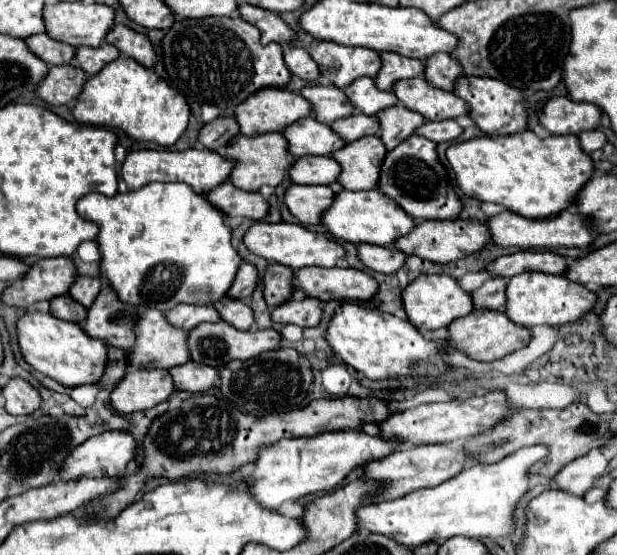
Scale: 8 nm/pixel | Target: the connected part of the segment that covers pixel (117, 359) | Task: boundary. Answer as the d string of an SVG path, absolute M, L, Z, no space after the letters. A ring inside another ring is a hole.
M108 348L108 358L110 358L110 362L106 364L106 374L102 376L102 382L98 382L100 386L118 384L118 382L122 380L122 376L126 374L126 368L128 368L126 352L124 352L124 350Z

